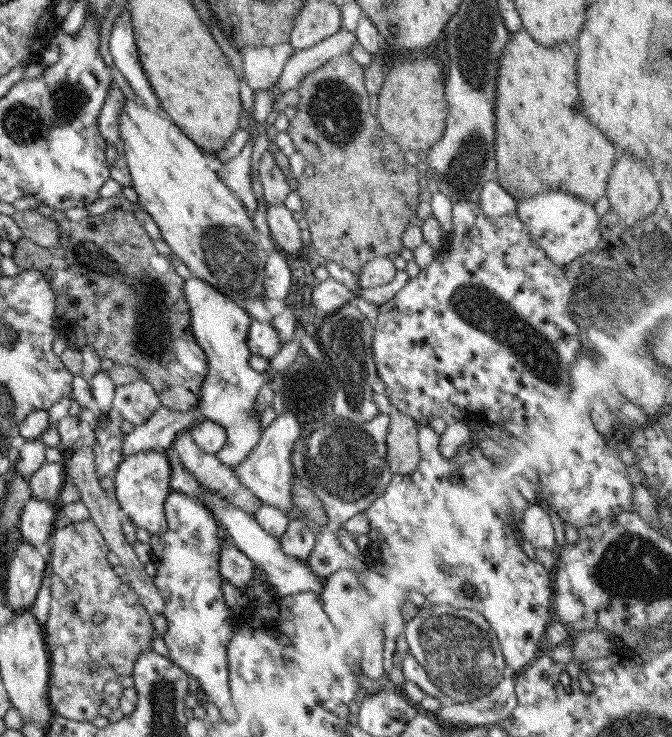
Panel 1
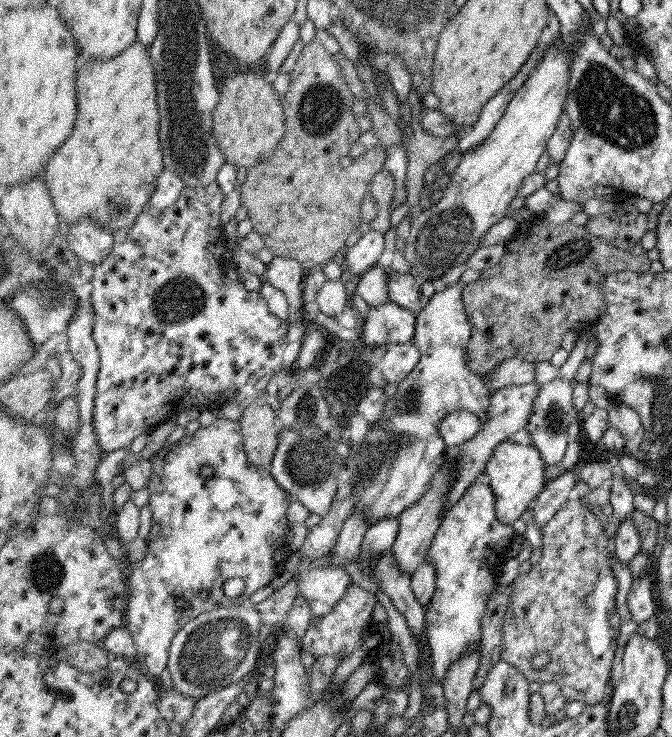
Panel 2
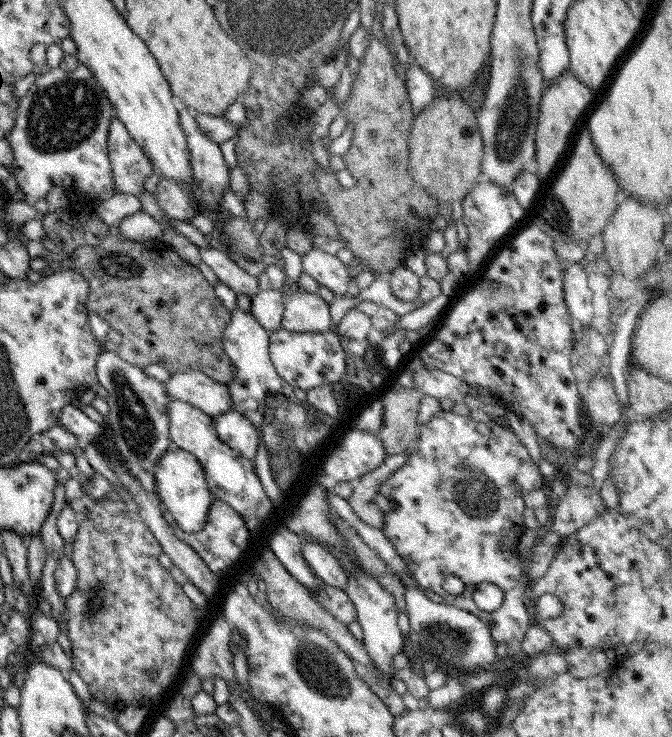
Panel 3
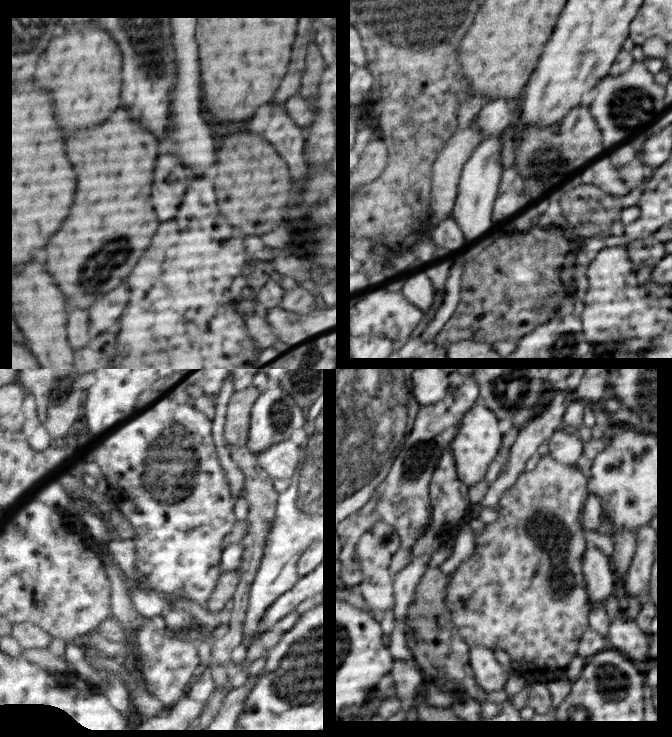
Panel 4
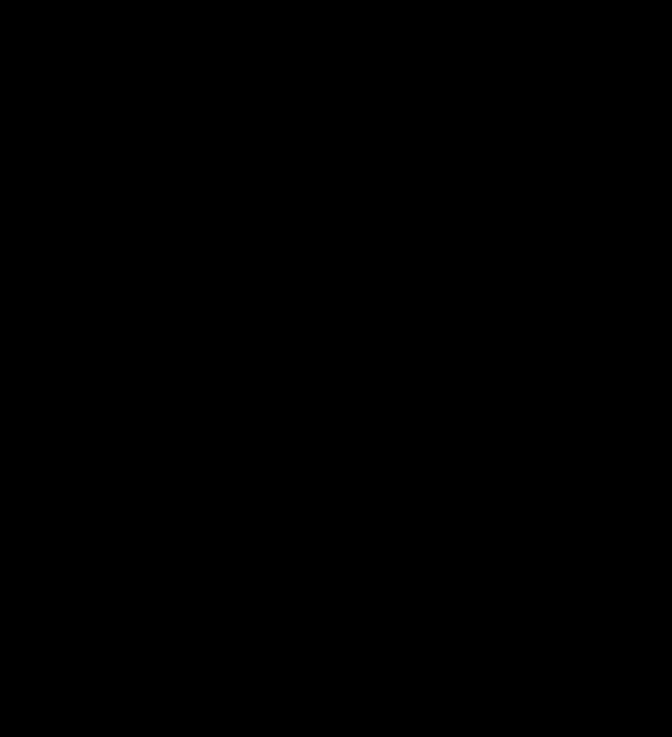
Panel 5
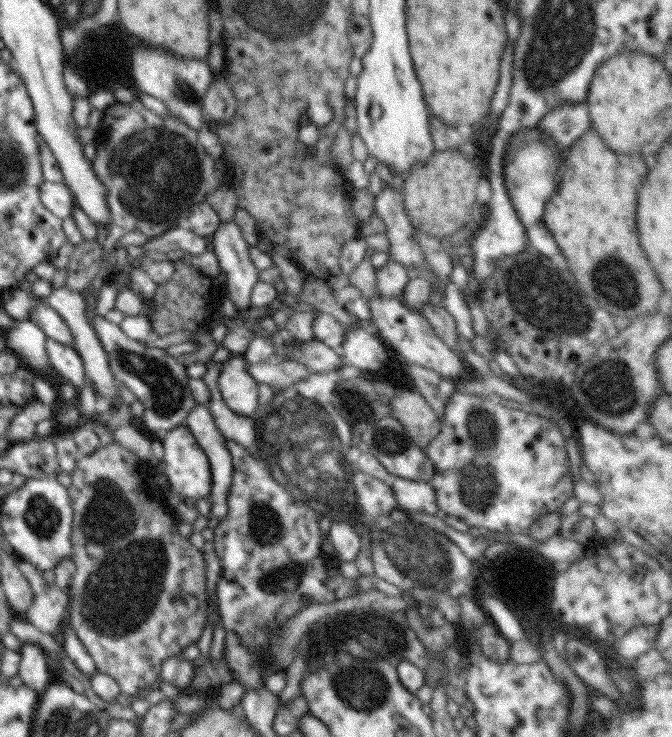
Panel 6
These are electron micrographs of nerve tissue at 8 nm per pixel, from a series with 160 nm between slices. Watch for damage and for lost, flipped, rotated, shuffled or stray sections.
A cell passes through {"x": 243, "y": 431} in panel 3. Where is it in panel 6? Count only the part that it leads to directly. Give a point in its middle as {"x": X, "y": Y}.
{"x": 239, "y": 389}

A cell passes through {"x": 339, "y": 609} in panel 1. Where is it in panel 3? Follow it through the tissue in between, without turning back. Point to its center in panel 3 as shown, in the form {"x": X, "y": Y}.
{"x": 322, "y": 563}

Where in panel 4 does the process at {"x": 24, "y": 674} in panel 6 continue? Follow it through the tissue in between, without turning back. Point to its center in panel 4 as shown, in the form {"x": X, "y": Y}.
{"x": 637, "y": 578}

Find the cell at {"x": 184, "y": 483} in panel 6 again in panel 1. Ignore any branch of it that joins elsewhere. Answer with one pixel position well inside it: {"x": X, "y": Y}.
{"x": 143, "y": 481}

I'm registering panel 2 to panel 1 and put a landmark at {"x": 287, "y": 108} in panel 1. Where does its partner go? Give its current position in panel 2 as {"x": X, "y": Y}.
{"x": 380, "y": 104}

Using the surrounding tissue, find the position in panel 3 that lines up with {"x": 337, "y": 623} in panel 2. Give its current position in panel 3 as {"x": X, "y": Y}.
{"x": 317, "y": 611}

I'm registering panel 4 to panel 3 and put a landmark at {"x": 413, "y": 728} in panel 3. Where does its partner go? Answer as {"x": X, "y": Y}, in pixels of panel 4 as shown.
{"x": 231, "y": 722}

